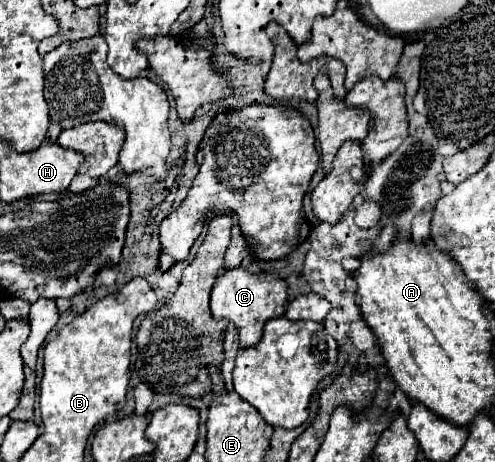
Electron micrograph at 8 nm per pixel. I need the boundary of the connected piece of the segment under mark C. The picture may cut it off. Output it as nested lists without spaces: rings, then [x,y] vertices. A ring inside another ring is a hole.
[[[221,269],[211,291],[211,313],[215,319],[229,319],[237,325],[241,347],[255,345],[263,335],[263,325],[269,319],[283,317],[287,303],[287,283],[277,275],[253,273],[247,269]]]

